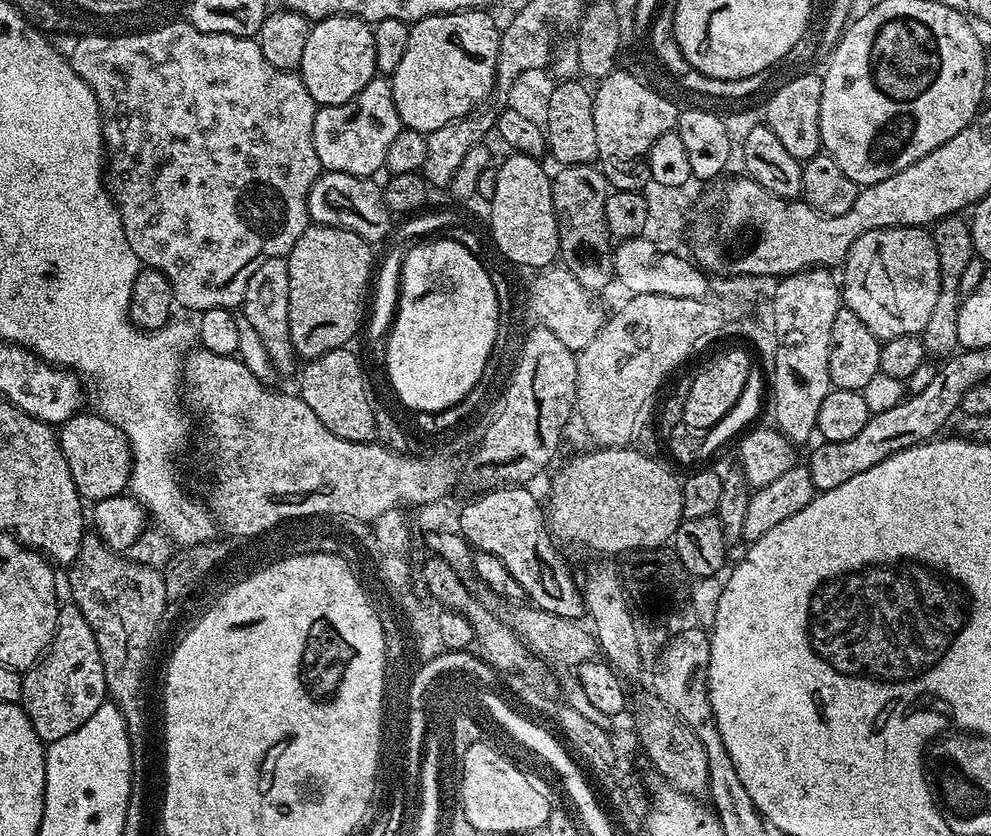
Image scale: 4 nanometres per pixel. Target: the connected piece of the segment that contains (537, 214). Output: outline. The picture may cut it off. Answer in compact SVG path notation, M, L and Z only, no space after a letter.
M508 154L498 164L498 186L494 186L492 208L492 236L499 255L513 266L543 270L557 263L558 226L552 201L552 176L534 156Z

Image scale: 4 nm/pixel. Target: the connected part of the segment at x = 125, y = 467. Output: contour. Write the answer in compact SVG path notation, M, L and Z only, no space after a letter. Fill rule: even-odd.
M81 410L58 428L60 449L66 458L66 466L70 466L70 478L74 478L74 486L80 499L85 502L121 495L128 488L128 479L132 477L132 447L128 445L128 439L122 434L122 430L118 430L118 426L110 423L105 416L92 412Z

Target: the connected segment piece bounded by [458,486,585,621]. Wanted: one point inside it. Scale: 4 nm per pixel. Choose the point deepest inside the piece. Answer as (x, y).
(509, 522)

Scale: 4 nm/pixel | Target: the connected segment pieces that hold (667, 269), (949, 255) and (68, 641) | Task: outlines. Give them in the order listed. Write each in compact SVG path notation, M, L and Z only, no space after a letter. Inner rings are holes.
M641 236L623 240L615 245L612 269L617 283L620 282L631 295L663 294L667 297L699 300L709 295L709 277L699 265L681 253L664 253Z
M953 214L943 216L931 225L932 241L934 250L938 250L938 270L940 271L940 293L934 310L926 322L922 333L924 341L924 355L940 356L948 358L960 348L958 342L958 310L960 309L960 283L962 274L966 271L966 265L974 258L972 239L970 238L970 226L963 215Z
M71 602L60 604L56 634L48 651L39 663L23 673L23 677L22 707L45 745L66 738L66 734L74 734L98 706L105 704L110 676L102 662L94 630L90 622L86 622L80 607Z

